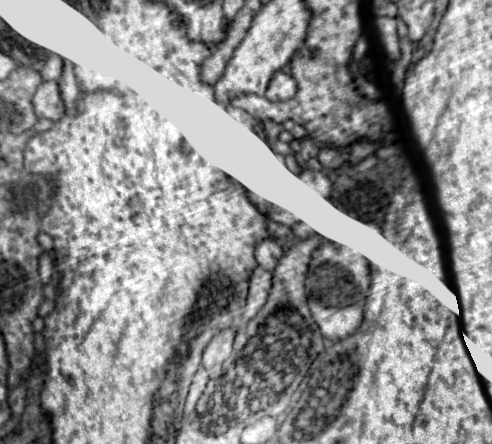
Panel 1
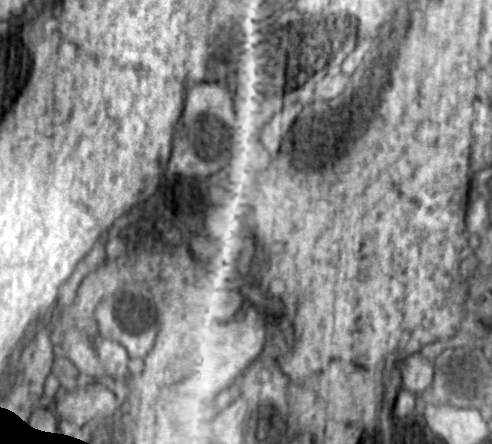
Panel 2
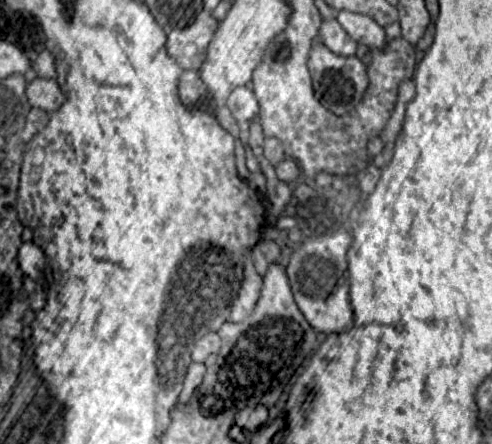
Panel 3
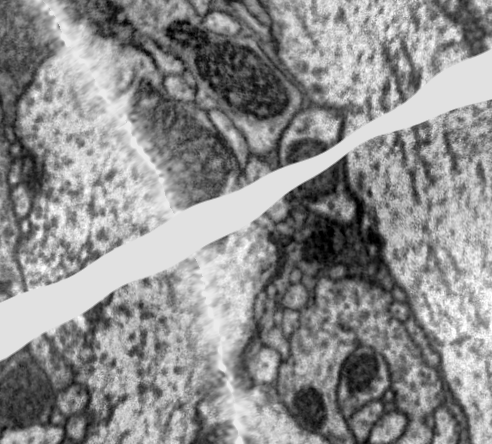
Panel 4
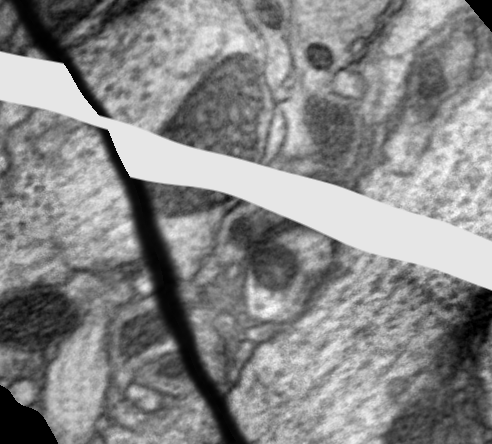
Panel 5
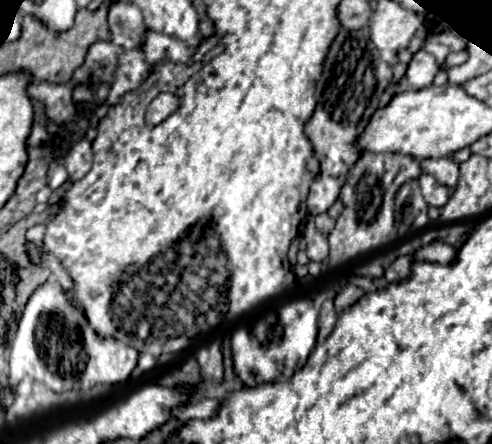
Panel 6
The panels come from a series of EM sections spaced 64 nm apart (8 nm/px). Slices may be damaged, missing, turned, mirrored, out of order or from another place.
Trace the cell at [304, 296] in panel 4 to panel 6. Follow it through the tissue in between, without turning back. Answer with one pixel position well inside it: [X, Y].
[318, 249]

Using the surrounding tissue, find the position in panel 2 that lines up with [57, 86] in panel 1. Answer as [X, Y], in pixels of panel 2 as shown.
[404, 385]

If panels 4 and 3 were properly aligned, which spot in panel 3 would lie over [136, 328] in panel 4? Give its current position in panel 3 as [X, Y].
[121, 145]

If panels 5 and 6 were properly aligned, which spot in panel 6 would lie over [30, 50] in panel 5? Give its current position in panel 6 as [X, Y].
[113, 62]

